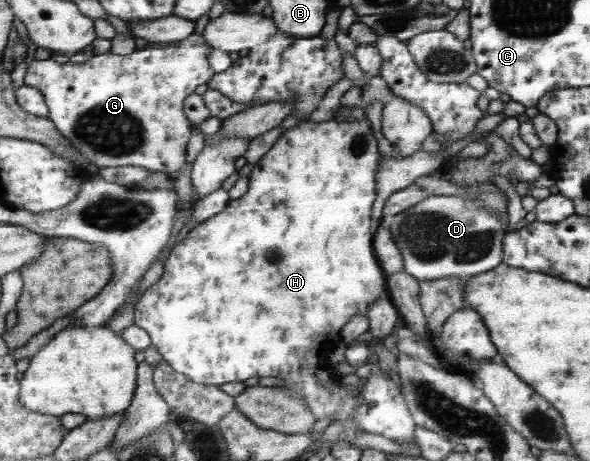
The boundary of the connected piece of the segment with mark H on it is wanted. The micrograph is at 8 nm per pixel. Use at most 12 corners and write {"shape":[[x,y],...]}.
{"shape":[[298,120],[133,306],[162,360],[314,376],[385,294],[376,139]]}

